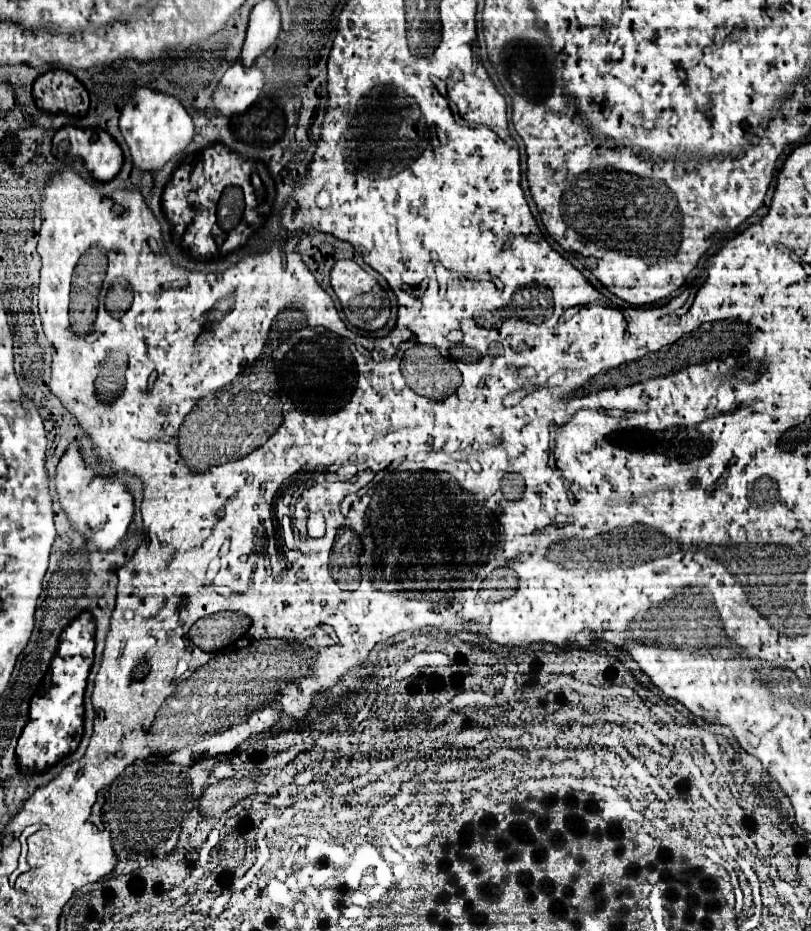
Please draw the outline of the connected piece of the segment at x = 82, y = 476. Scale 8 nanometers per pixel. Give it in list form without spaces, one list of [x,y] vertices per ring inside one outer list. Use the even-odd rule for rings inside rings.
[[[72,444],[68,452],[62,456],[56,468],[54,482],[56,482],[56,494],[58,494],[60,508],[66,514],[68,522],[78,534],[82,534],[88,542],[92,542],[100,552],[112,550],[126,538],[128,526],[134,514],[134,500],[130,492],[124,488],[122,482],[100,478],[94,470],[86,468],[76,444]]]

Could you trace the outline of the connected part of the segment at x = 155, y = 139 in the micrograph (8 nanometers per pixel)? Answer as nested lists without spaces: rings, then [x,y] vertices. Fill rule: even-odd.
[[[140,88],[122,110],[120,132],[130,148],[134,166],[142,172],[144,170],[158,172],[166,166],[166,162],[178,156],[178,152],[188,148],[194,136],[194,124],[188,112],[184,110],[184,106],[172,96],[164,96],[148,88]]]

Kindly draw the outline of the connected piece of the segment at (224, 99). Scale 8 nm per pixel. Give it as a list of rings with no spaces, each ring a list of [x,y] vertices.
[[[240,60],[234,62],[214,88],[212,100],[216,114],[230,118],[246,112],[258,98],[262,86],[264,76],[258,68],[244,68]]]

